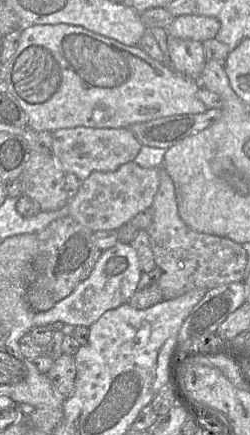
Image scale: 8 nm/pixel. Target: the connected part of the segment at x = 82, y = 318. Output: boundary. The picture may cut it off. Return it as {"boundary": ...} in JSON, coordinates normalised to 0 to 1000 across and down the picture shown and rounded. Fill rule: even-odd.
{"boundary":[[[472,556],[460,566],[408,579],[352,639],[308,655],[276,680],[188,715],[136,720],[132,745],[136,749],[184,749],[240,738],[256,745],[352,754],[424,715],[512,694],[544,671],[564,630],[544,575],[524,561]]]}

